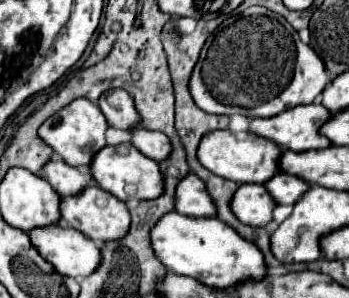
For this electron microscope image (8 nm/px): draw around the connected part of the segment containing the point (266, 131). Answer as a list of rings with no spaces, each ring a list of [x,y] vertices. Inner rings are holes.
[[[309,103],[287,109],[277,117],[253,119],[251,131],[259,137],[271,139],[283,151],[325,149],[329,147],[329,141],[325,141],[317,129],[321,129],[329,117],[333,117],[333,113],[321,103]]]

